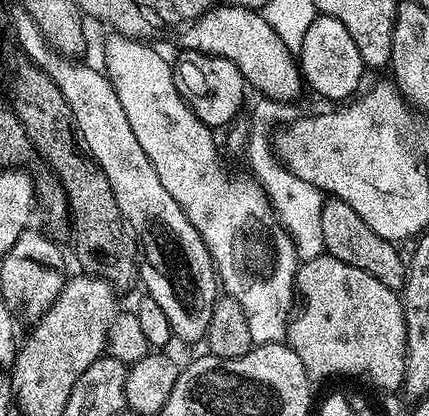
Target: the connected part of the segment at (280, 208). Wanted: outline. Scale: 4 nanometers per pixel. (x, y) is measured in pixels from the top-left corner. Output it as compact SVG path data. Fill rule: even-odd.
M256 120L250 124L250 131L248 134L248 147L246 149L246 157L248 156L248 164L251 175L254 177L257 184L263 188L268 201L272 203L272 211L276 213L281 224L284 225L288 235L292 237L292 241L296 243L296 251L301 261L313 260L319 256L325 255L324 243L322 242L322 206L324 205L326 196L320 189L313 186L310 182L306 182L302 178L298 178L291 172L290 169L281 164L280 159L276 156L274 151L273 141L270 139L270 132L268 136L268 124L264 120Z

